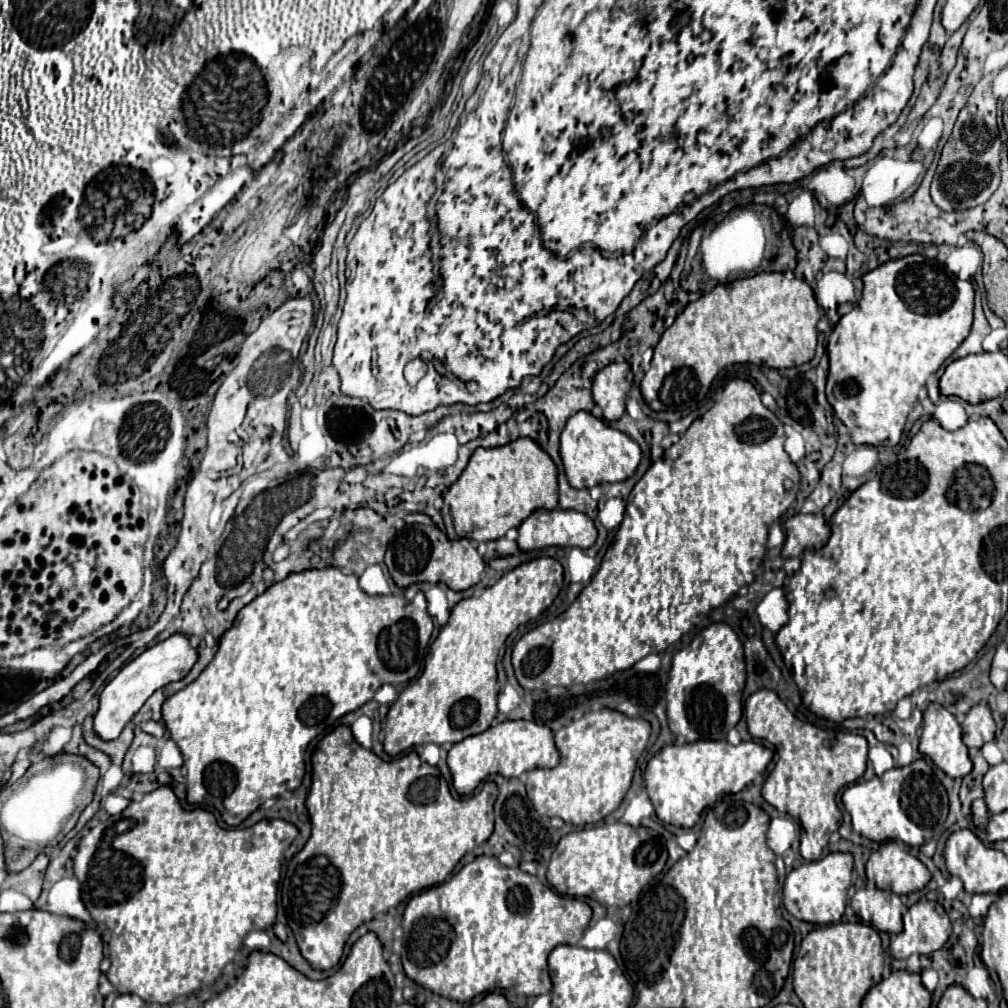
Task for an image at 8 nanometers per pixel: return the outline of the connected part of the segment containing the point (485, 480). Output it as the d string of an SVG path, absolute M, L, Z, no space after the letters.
M521 437L509 445L475 449L461 477L445 493L455 531L471 541L495 541L511 527L519 527L537 509L557 507L557 467L537 441Z

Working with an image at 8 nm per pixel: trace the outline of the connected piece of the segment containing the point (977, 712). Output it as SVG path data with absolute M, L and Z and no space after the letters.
M979 703L975 705L967 715L965 721L961 723L963 727L963 743L967 747L983 747L985 743L993 741L995 737L995 721L991 717L989 705Z

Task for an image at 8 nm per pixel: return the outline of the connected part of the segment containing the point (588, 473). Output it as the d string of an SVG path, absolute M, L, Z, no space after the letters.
M579 411L561 433L561 459L569 483L577 489L591 489L593 485L629 479L641 461L641 449L629 435L609 427L587 411Z

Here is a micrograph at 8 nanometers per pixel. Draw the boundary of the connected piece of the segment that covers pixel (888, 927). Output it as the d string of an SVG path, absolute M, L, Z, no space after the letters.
M869 885L851 897L851 907L865 925L879 931L901 933L903 929L903 903L893 891L883 891Z

